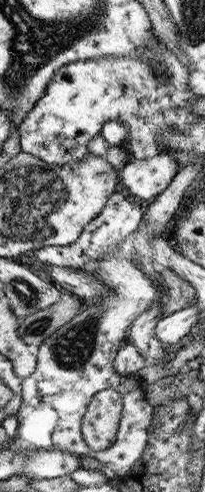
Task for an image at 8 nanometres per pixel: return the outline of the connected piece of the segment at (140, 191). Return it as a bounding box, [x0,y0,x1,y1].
[120,151,179,202]

